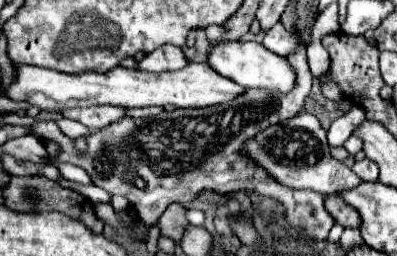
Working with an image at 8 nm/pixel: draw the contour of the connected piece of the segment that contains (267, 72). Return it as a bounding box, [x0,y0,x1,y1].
[208,41,296,93]

